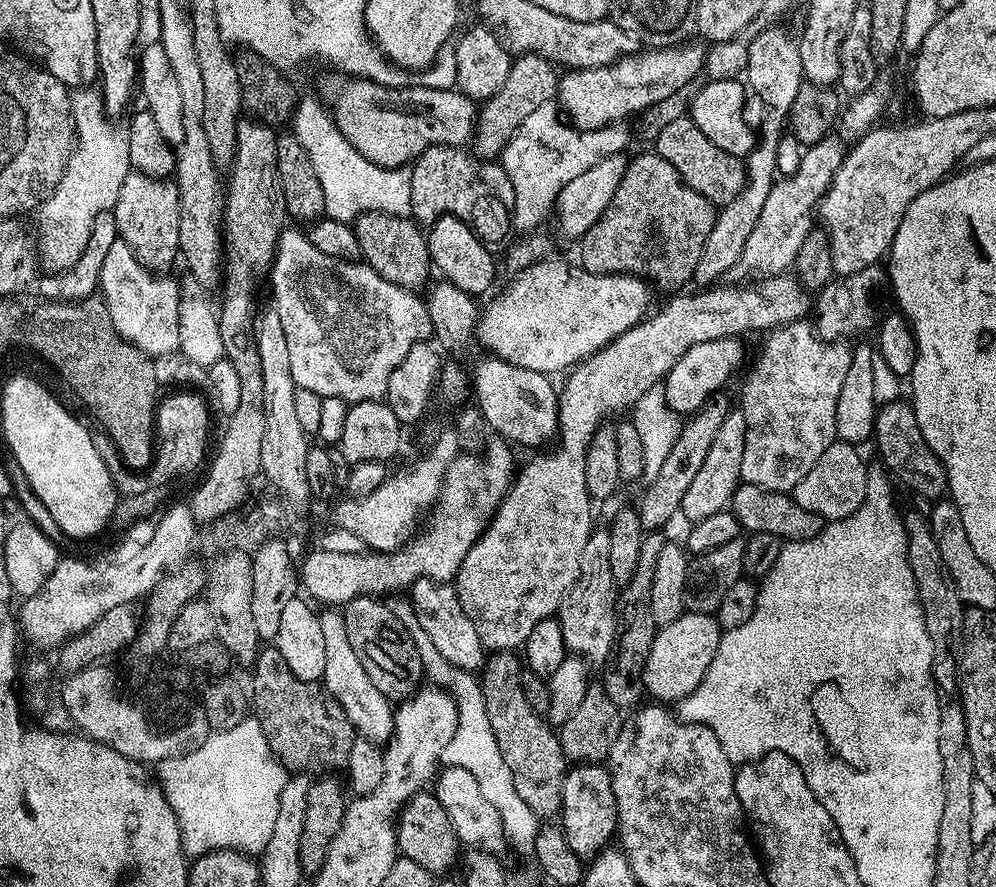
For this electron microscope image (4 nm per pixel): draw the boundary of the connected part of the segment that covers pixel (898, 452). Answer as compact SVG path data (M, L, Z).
M897 398L888 404L879 405L876 409L876 430L874 445L880 451L879 463L893 477L897 476L906 487L920 496L925 496L928 502L935 502L947 493L948 475L942 462L926 446L926 438L922 438L922 430L918 430L918 418L914 418L914 410L907 399Z

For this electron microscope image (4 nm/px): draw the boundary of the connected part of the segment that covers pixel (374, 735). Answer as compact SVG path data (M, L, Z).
M336 606L325 607L323 611L319 613L326 645L323 687L340 703L342 710L346 710L346 718L350 718L353 728L363 739L387 742L392 737L396 722L393 701L386 699L382 690L370 682L370 674L366 674L362 662L358 662L358 654L354 654L354 646L350 646L350 637L346 635L343 611Z

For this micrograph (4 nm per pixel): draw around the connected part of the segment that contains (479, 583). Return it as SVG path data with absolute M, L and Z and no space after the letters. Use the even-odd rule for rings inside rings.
M795 275L765 276L759 282L745 284L748 284L745 288L712 286L707 290L696 290L700 292L693 296L673 295L676 296L673 300L666 301L660 309L657 307L651 315L624 331L602 351L581 361L565 377L567 380L563 388L561 386L559 389L557 397L559 426L556 438L560 440L560 447L553 452L537 451L537 456L521 472L519 469L515 473L504 501L496 507L496 513L488 521L484 535L474 542L474 546L470 546L470 554L466 554L463 566L456 571L454 577L458 598L470 622L474 622L474 630L478 630L478 638L485 649L516 650L523 646L526 638L530 638L530 630L534 630L538 622L551 620L559 613L560 605L564 603L572 583L579 578L580 555L594 531L594 501L586 486L586 450L605 418L612 417L610 415L624 408L631 409L646 390L657 387L674 362L678 362L678 358L690 350L690 346L698 342L714 342L723 336L740 338L743 332L752 332L755 328L780 328L783 324L792 324L809 315L809 293Z

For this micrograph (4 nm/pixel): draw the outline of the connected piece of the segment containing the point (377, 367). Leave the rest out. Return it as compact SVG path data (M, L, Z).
M296 226L285 227L283 234L278 238L270 281L272 280L272 300L276 303L273 304L274 310L278 314L278 318L282 318L282 330L286 334L286 346L290 353L290 374L294 374L297 388L314 390L314 394L324 398L342 398L347 400L349 405L357 404L363 400L384 400L386 382L390 382L390 374L394 374L394 369L401 364L402 358L406 358L406 354L410 354L410 349L415 344L423 344L433 339L434 333L427 303L421 297L419 300L416 297L419 295L415 291L402 286L394 286L394 282L386 282L386 278L382 278L382 274L375 272L366 263L355 260L339 260L338 258L330 258L330 254L322 254L322 250L316 249L314 242L310 242L303 231L299 232L298 229L292 227Z

